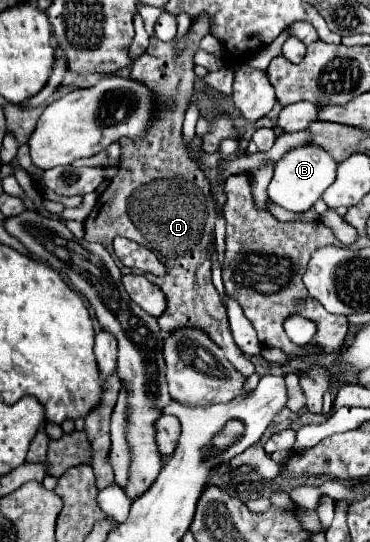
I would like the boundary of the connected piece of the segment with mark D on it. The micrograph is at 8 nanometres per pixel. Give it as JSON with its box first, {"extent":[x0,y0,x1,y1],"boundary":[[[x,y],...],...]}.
{"extent":[84,17,254,377],"boundary":[[[208,17],[194,23],[188,31],[188,45],[180,55],[176,55],[176,51],[174,51],[174,41],[164,43],[158,37],[152,37],[146,53],[140,55],[132,63],[130,79],[136,79],[136,81],[144,83],[152,91],[152,95],[156,99],[156,119],[152,119],[152,127],[148,127],[148,133],[144,137],[140,137],[140,139],[120,139],[122,163],[120,163],[118,175],[110,181],[106,191],[98,195],[96,207],[92,209],[88,219],[84,221],[84,231],[86,231],[84,239],[102,243],[104,247],[112,247],[112,239],[120,235],[120,237],[132,239],[132,241],[148,247],[160,259],[160,263],[164,263],[164,267],[166,267],[166,273],[162,277],[150,277],[150,281],[156,283],[166,293],[166,299],[168,299],[168,307],[166,307],[164,315],[158,319],[160,329],[166,335],[170,335],[172,331],[176,331],[180,327],[200,327],[200,331],[204,331],[224,351],[226,359],[244,377],[250,377],[254,373],[254,363],[234,343],[232,333],[230,333],[230,325],[228,325],[228,317],[226,317],[226,307],[222,305],[220,293],[216,291],[216,287],[212,283],[214,201],[212,201],[212,193],[210,193],[210,183],[208,183],[204,171],[198,169],[198,165],[192,161],[192,157],[188,153],[188,147],[182,139],[184,111],[186,111],[186,107],[188,107],[188,103],[192,101],[192,95],[194,95],[194,87],[192,87],[192,83],[194,83],[194,63],[192,63],[192,57],[198,51],[200,39],[204,35],[208,35],[208,31],[210,31]]]}

